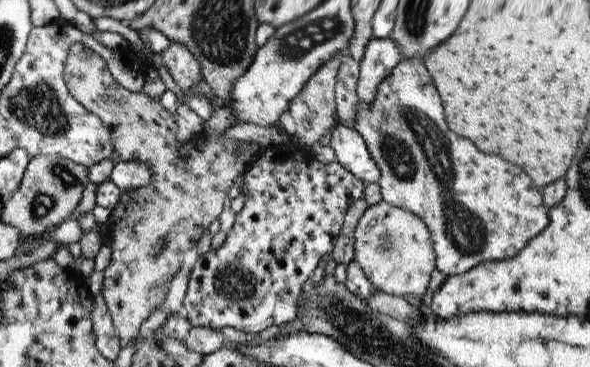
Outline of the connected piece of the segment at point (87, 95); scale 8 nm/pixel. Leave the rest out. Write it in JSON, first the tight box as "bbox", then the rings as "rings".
{"bbox":[62,44,262,347],"rings":[[[72,44],[64,61],[62,74],[67,91],[71,91],[75,100],[88,112],[95,114],[109,129],[112,149],[119,155],[121,162],[144,164],[150,172],[149,182],[144,187],[130,189],[120,195],[120,200],[111,209],[106,224],[112,242],[108,245],[111,254],[108,265],[103,269],[100,297],[106,303],[111,323],[122,347],[139,338],[139,325],[151,315],[153,309],[161,307],[170,281],[181,267],[183,254],[195,247],[202,233],[208,232],[210,223],[218,218],[227,203],[229,188],[238,183],[262,147],[251,142],[249,145],[245,144],[240,151],[241,141],[237,140],[235,144],[227,141],[223,145],[221,134],[208,134],[207,131],[201,135],[201,145],[189,140],[184,144],[179,143],[175,138],[175,118],[161,106],[159,98],[125,89],[111,75],[103,59],[83,44]]]}

